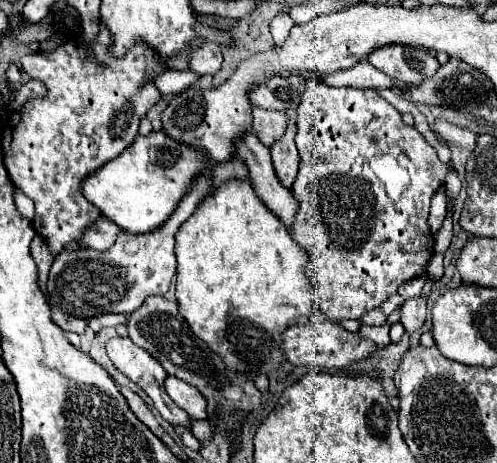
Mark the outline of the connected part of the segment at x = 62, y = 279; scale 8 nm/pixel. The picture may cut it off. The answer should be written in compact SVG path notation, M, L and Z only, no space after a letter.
M209 175L205 179L197 179L193 183L193 189L185 195L185 199L181 199L179 207L175 209L175 213L171 215L171 219L159 227L153 233L145 233L145 235L119 235L117 243L109 249L109 251L93 251L93 249L81 249L81 251L63 251L63 255L57 255L49 273L49 281L47 281L47 293L51 303L65 311L67 315L77 315L79 319L93 319L93 317L101 317L107 313L133 313L135 309L141 307L141 303L149 297L149 295L165 295L169 289L169 283L175 275L175 235L179 231L179 227L195 213L197 203L203 199L203 195L209 191L211 183L209 183Z

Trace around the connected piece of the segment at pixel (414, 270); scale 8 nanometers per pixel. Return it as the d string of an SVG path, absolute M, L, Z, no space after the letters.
M313 77L313 79L307 79L307 91L305 95L301 97L301 105L297 109L297 137L295 137L295 143L297 143L297 149L299 149L299 155L301 155L301 163L299 163L299 175L291 187L297 203L299 203L299 209L297 209L297 219L295 219L295 225L291 229L293 233L293 239L299 247L303 247L309 255L309 277L315 285L315 291L317 291L317 297L319 297L319 309L323 311L323 315L331 321L345 321L345 319L361 319L365 313L373 311L373 309L379 309L381 303L385 303L387 297L391 297L393 293L397 293L397 289L407 283L409 279L415 279L415 277L421 277L425 275L427 271L427 265L433 257L433 235L427 227L427 215L429 215L429 203L431 203L431 197L433 193L445 183L445 175L451 167L451 163L441 163L435 149L423 139L423 135L415 129L415 127L407 127L403 121L401 121L401 113L391 105L387 103L375 89L355 89L355 87L341 87L341 89L335 89L335 87L327 87L321 79Z

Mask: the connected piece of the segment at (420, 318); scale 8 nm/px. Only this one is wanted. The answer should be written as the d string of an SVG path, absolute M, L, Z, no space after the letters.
M423 295L405 301L403 311L401 311L401 323L403 323L407 335L411 335L423 327L425 313L427 313L427 299Z

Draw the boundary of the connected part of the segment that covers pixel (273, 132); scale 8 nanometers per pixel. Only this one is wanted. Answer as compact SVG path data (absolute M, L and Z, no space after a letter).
M255 107L253 109L253 129L263 145L273 147L275 139L285 133L289 117L283 111L265 111Z

